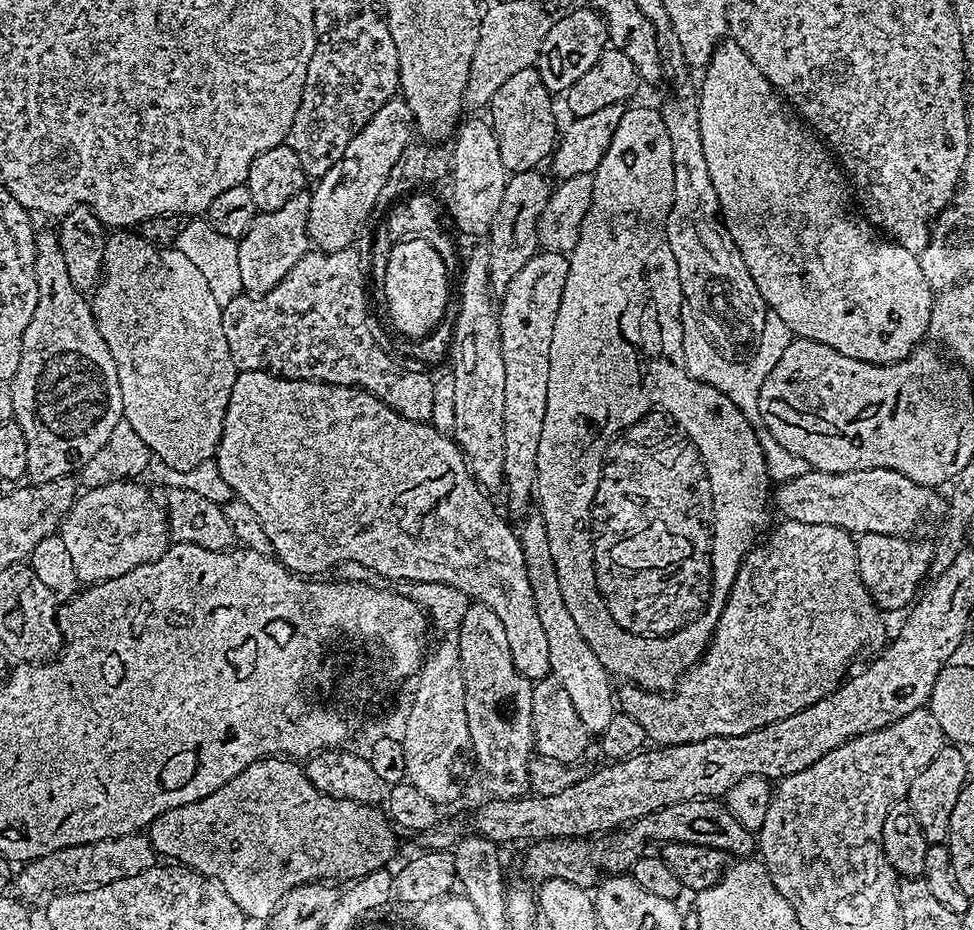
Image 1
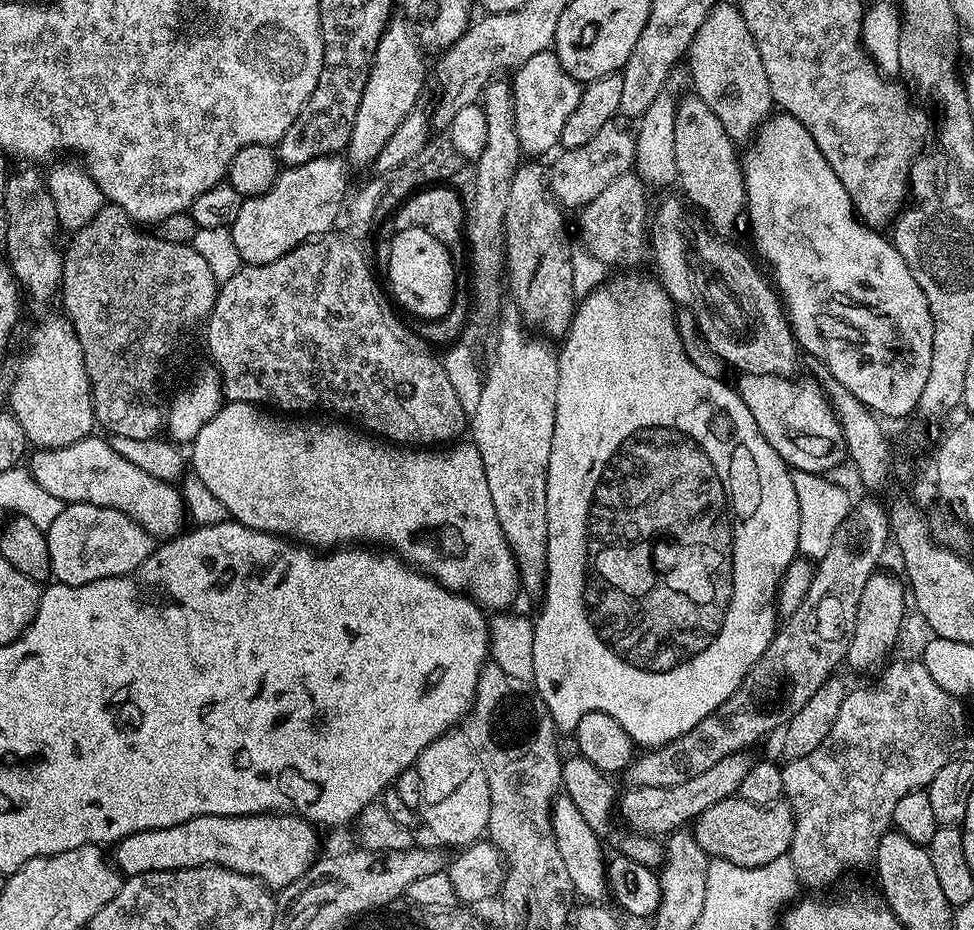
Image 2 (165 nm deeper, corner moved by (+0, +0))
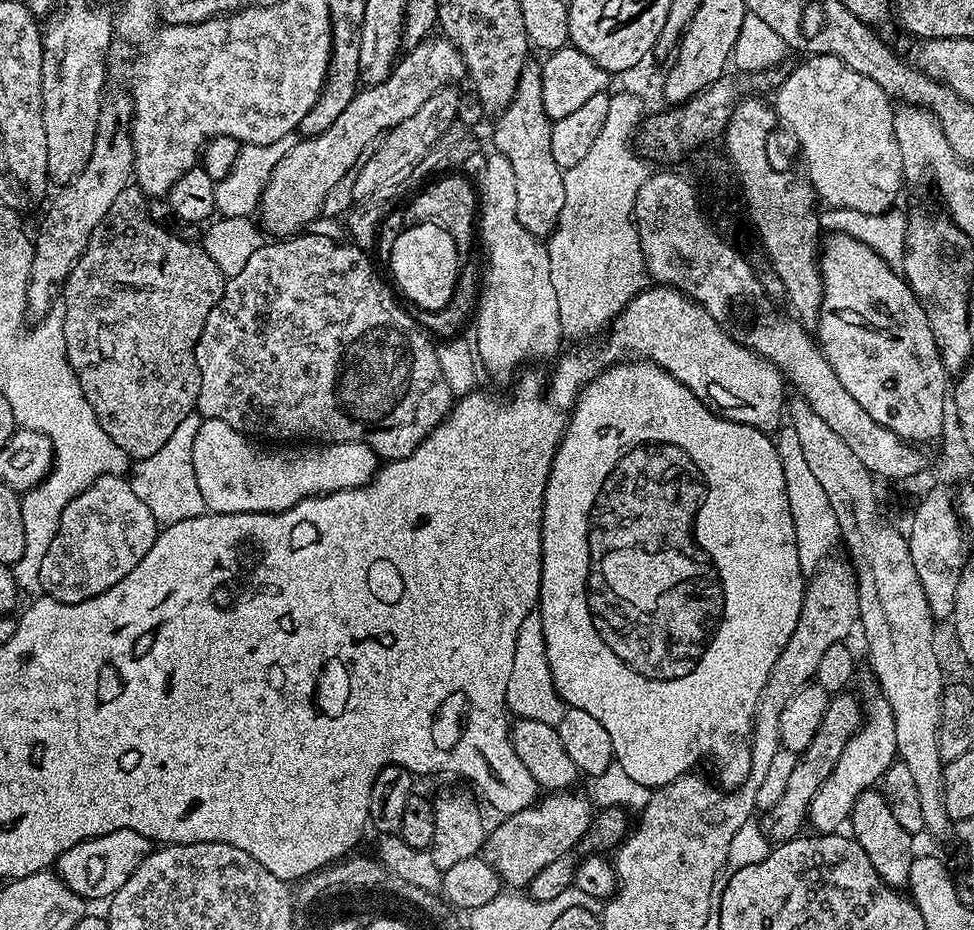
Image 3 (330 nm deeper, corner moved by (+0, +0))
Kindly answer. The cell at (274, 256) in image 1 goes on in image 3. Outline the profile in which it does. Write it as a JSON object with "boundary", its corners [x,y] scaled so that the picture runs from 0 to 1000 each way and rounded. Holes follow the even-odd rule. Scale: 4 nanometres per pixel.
{"boundary":[[[445,37],[429,45],[429,49],[418,53],[395,86],[371,94],[359,114],[351,118],[351,124],[336,140],[325,146],[305,149],[290,174],[281,178],[265,225],[270,248],[280,249],[278,253],[283,256],[295,256],[315,246],[319,242],[316,240],[330,231],[335,209],[339,209],[341,201],[371,175],[375,165],[399,138],[409,135],[409,131],[417,131],[417,127],[434,114],[437,105],[467,91],[467,86],[475,87],[477,82],[474,58],[455,38]]]}

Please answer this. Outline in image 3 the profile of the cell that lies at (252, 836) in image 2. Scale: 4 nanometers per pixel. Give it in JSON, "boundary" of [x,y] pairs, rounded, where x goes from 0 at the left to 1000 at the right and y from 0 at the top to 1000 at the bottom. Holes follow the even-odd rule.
{"boundary":[[[117,892],[113,897],[98,899],[91,903],[80,905],[80,910],[72,910],[68,918],[57,925],[55,937],[62,947],[76,961],[80,961],[87,970],[94,968],[110,969],[129,949],[129,944],[146,931],[146,927],[158,915],[157,904],[152,903],[142,892]]]}

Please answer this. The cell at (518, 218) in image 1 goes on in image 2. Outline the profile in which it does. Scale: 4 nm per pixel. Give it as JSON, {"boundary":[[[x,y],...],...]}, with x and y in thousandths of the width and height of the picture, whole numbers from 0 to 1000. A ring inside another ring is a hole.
{"boundary":[[[632,131],[623,133],[601,156],[578,160],[567,181],[564,180],[564,205],[576,223],[600,224],[629,194],[650,182],[653,172],[652,145],[634,134]]]}

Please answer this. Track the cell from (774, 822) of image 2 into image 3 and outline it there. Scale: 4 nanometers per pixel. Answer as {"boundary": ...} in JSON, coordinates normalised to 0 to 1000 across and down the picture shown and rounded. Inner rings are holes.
{"boundary":[[[858,746],[851,752],[850,758],[848,759],[848,768],[844,768],[844,776],[840,776],[840,785],[836,785],[836,794],[832,794],[832,798],[830,799],[830,803],[825,805],[824,809],[820,810],[819,816],[817,818],[817,823],[815,824],[815,828],[811,832],[811,837],[807,841],[807,849],[803,854],[803,858],[799,858],[799,862],[795,862],[795,867],[791,870],[787,870],[783,874],[784,877],[781,880],[780,883],[778,883],[779,889],[782,891],[785,899],[789,900],[790,904],[793,905],[804,905],[806,903],[815,903],[818,899],[822,898],[823,891],[821,889],[826,889],[828,881],[830,878],[830,868],[832,867],[832,862],[836,858],[836,854],[840,854],[840,849],[844,845],[844,841],[848,841],[848,837],[852,837],[852,832],[856,828],[856,824],[860,819],[860,815],[864,811],[864,806],[869,806],[869,798],[873,798],[873,794],[877,794],[877,789],[880,787],[880,785],[883,784],[884,777],[885,777],[885,757],[882,752],[878,747],[875,748],[860,748],[864,746]]]}

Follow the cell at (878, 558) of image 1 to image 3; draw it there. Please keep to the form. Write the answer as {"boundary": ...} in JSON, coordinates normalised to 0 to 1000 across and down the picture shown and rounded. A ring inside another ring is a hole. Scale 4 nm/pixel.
{"boundary":[[[887,720],[883,727],[882,752],[885,754],[885,777],[883,784],[869,798],[869,806],[860,815],[852,837],[844,841],[840,854],[830,868],[829,885],[834,886],[833,894],[838,897],[858,897],[862,890],[872,885],[875,868],[881,854],[892,851],[896,845],[902,844],[908,838],[908,830],[914,823],[921,820],[920,795],[918,794],[918,768],[914,763],[914,755],[903,741],[894,722]]]}

